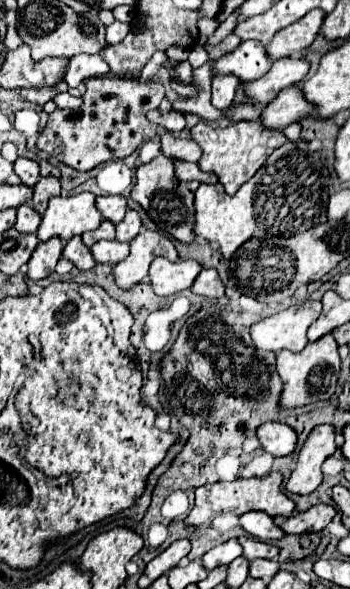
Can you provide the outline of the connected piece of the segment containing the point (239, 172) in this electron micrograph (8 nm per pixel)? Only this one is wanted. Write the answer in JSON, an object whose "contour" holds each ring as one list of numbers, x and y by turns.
{"contour":[[199,122,197,126,191,128,191,138,201,146,203,156,197,162,203,172,213,172,217,174,219,182,223,184,227,194,235,194,241,184,245,184,253,174,265,164,269,154,283,146,287,138,279,130,263,130,259,122,233,122,231,126,219,128,219,126,209,126,205,122]]}

